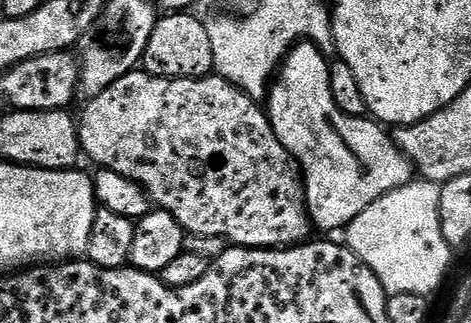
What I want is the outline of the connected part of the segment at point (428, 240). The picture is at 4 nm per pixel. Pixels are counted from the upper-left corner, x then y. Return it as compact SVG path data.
M413 179L382 195L346 227L346 244L382 283L384 292L428 297L444 281L454 251L442 235L440 185Z

